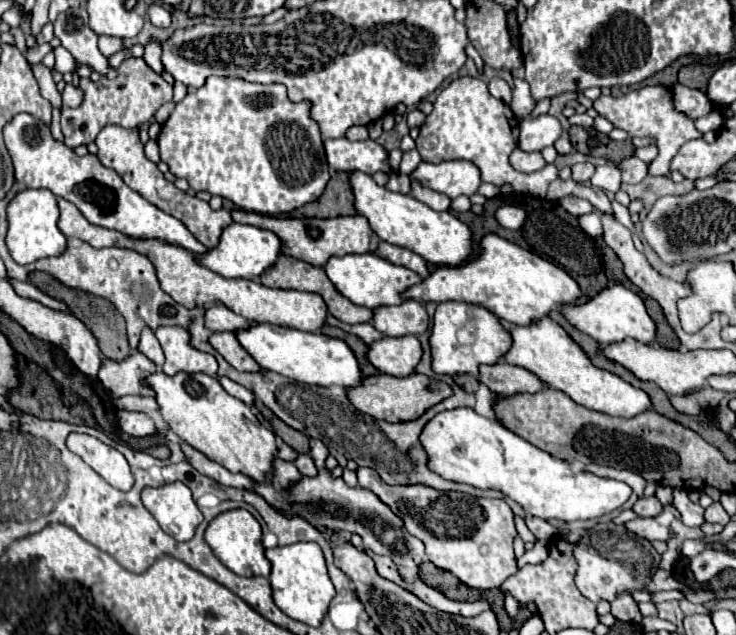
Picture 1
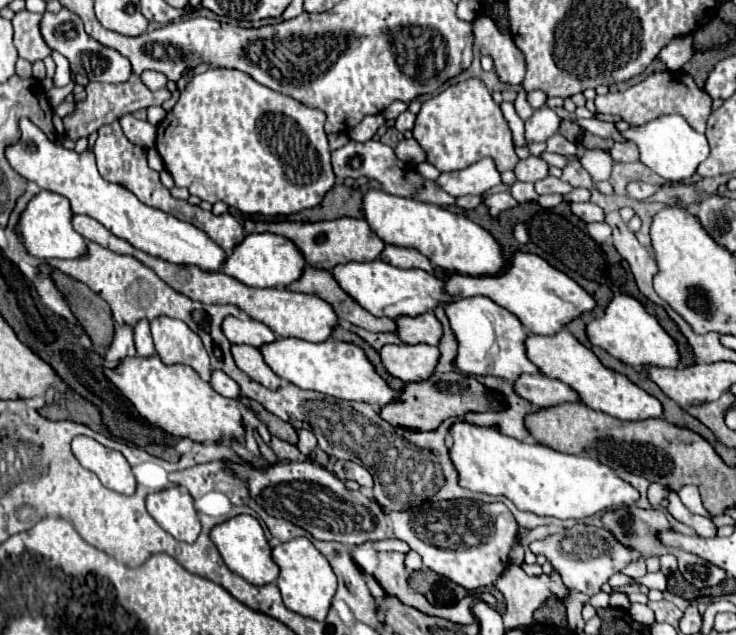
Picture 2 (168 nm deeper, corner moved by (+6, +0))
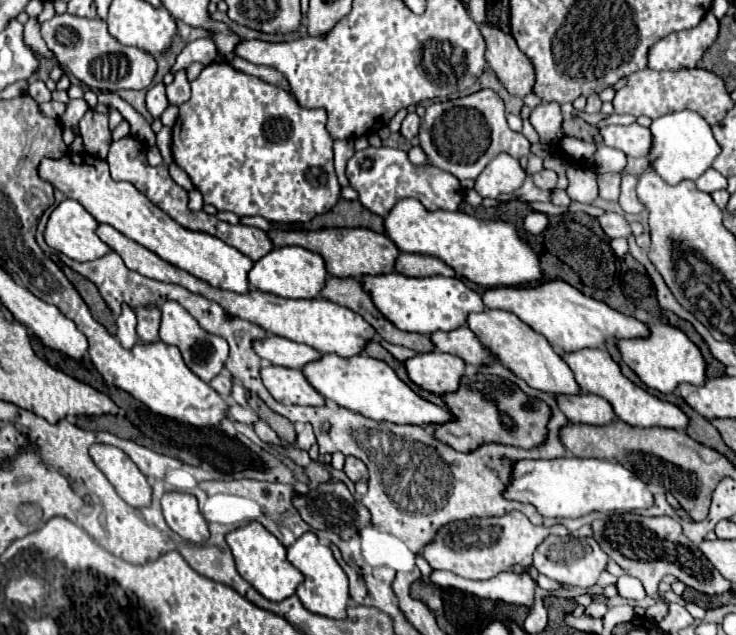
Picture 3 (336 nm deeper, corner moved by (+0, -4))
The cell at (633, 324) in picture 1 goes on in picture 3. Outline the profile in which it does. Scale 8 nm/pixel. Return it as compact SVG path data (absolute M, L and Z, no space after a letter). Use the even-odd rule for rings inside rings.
M649 324L653 328L653 336L649 340L619 340L619 350L623 354L625 364L653 390L661 394L671 394L679 384L687 382L693 386L703 386L707 376L707 364L701 356L701 350L687 338L687 334L669 324Z

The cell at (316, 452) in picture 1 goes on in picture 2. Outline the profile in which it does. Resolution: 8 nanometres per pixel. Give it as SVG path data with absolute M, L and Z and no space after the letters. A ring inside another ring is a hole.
M299 430L299 442L297 442L299 452L309 458L309 454L315 450L315 446L317 446L317 438L309 430Z

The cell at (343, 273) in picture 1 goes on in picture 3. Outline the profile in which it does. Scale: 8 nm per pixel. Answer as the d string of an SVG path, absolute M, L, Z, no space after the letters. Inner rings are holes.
M391 272L385 276L365 276L363 288L371 294L379 312L389 318L399 330L433 334L433 332L451 332L467 322L471 312L487 310L481 296L471 290L459 278L431 276L431 278L407 278L403 274Z

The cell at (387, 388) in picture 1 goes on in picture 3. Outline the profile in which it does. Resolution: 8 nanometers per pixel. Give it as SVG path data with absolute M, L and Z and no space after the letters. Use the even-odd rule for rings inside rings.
M469 366L459 390L453 394L445 394L443 398L457 420L433 426L435 438L453 446L459 452L473 452L483 444L507 444L523 450L533 450L547 440L551 408L543 400L527 396L517 384L505 378L485 374Z

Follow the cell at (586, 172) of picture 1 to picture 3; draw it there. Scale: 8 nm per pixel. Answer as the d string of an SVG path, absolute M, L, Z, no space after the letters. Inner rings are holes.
M569 166L567 168L567 180L569 180L569 188L567 194L573 202L581 202L581 204L591 204L597 196L597 176L581 166Z

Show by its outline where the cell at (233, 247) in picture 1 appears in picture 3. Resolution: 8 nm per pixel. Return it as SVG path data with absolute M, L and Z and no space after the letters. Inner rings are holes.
M299 246L273 248L267 256L257 260L253 270L249 272L249 282L253 288L283 298L319 298L325 280L327 280L325 260L319 254Z

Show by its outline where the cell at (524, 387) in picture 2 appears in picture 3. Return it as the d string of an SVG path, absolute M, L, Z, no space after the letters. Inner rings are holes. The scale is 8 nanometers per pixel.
M595 394L581 396L557 396L559 408L573 424L589 424L589 426L605 426L617 420L613 406Z

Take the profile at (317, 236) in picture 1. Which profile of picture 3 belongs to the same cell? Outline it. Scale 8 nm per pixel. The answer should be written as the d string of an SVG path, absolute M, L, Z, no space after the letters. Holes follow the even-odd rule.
M325 228L315 232L303 232L303 230L271 230L269 238L277 248L281 246L301 246L311 252L317 252L323 256L327 264L327 272L331 276L379 276L379 274L391 274L395 270L395 258L399 256L399 248L395 242L385 236L377 234L367 228Z

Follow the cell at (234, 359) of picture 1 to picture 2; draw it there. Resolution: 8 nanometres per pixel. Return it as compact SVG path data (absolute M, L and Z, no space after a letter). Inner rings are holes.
M231 344L231 356L241 372L245 372L255 382L267 386L267 388L279 388L279 378L267 364L263 362L263 356L259 356L257 348L251 348L247 344Z

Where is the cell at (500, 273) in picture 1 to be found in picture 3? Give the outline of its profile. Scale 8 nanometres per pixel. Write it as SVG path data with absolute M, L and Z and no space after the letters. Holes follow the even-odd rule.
M563 280L543 282L539 286L523 288L491 288L483 294L487 308L499 308L515 314L535 332L543 334L557 354L569 354L583 348L601 348L607 340L629 340L629 338L649 338L649 326L633 316L625 316L605 302L593 300L581 294L577 288Z

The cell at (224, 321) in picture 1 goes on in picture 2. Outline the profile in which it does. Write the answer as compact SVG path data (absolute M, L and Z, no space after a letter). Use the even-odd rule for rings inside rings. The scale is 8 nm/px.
M225 316L221 322L221 330L233 344L249 344L259 348L259 344L275 340L275 334L257 320L241 320L235 316Z

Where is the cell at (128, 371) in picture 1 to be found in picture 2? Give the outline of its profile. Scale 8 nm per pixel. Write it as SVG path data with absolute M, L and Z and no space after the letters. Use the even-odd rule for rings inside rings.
M121 326L115 330L115 338L113 338L109 350L105 354L101 354L103 366L117 368L125 358L133 358L133 356L137 356L135 344L133 344L133 330L127 326Z

